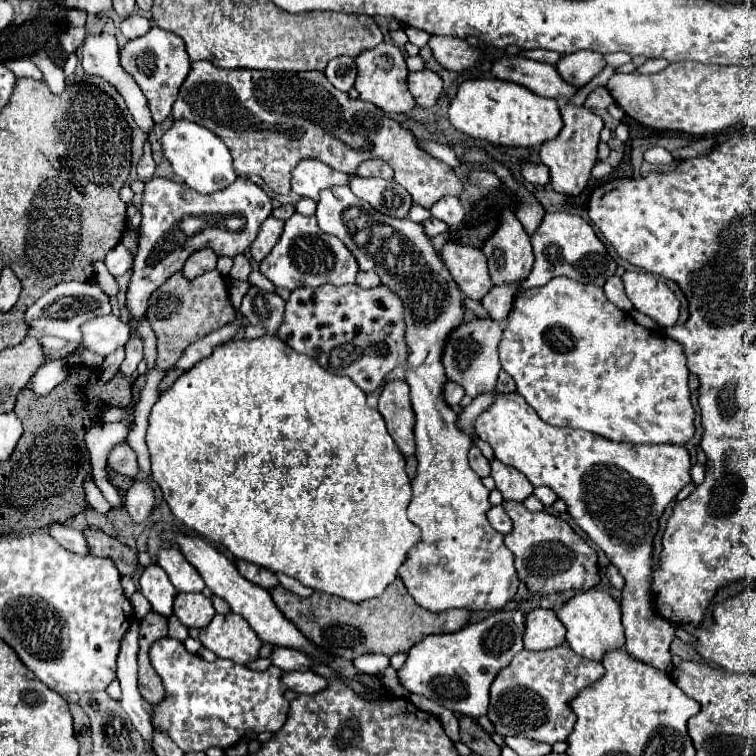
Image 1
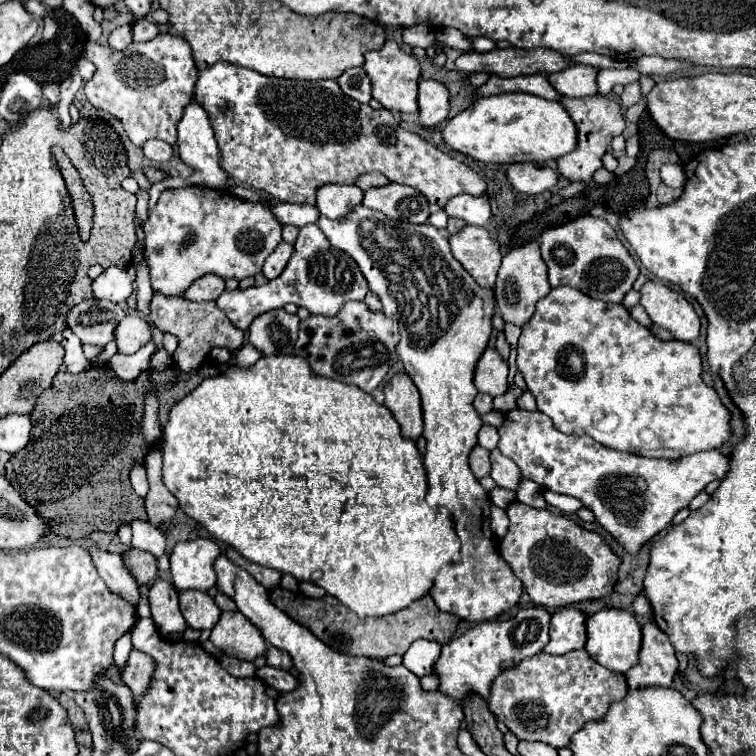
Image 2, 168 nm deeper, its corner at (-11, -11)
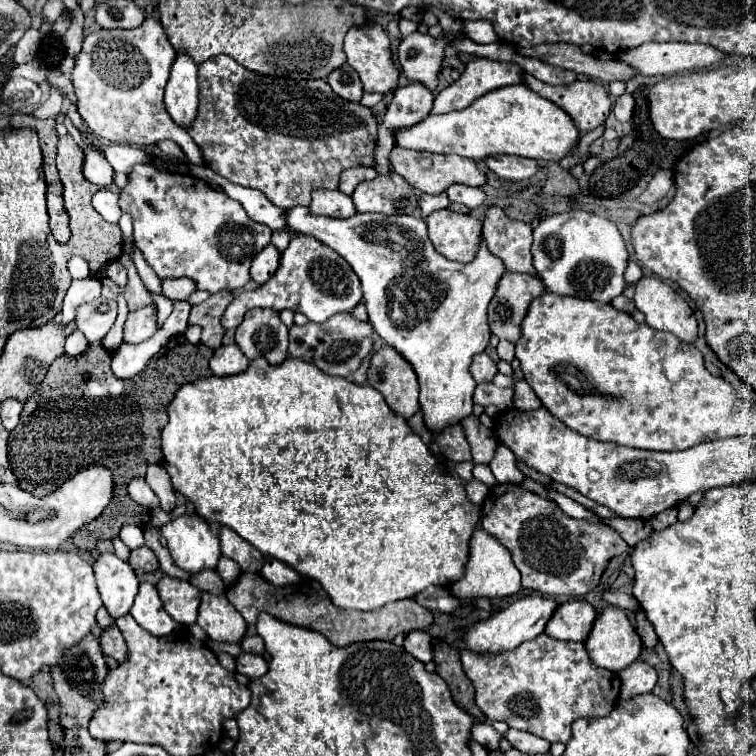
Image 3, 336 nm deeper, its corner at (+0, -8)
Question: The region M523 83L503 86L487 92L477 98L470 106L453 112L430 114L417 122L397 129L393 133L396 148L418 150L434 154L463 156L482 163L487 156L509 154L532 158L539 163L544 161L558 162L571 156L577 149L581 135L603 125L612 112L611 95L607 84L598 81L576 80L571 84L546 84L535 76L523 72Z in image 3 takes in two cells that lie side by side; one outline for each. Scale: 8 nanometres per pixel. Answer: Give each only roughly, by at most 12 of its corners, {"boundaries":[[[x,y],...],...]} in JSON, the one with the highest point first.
{"boundaries":[[[523,72],[523,83],[573,117],[580,135],[612,112],[607,84],[546,84]],[[525,83],[393,133],[396,148],[479,163],[559,163],[573,117]]]}

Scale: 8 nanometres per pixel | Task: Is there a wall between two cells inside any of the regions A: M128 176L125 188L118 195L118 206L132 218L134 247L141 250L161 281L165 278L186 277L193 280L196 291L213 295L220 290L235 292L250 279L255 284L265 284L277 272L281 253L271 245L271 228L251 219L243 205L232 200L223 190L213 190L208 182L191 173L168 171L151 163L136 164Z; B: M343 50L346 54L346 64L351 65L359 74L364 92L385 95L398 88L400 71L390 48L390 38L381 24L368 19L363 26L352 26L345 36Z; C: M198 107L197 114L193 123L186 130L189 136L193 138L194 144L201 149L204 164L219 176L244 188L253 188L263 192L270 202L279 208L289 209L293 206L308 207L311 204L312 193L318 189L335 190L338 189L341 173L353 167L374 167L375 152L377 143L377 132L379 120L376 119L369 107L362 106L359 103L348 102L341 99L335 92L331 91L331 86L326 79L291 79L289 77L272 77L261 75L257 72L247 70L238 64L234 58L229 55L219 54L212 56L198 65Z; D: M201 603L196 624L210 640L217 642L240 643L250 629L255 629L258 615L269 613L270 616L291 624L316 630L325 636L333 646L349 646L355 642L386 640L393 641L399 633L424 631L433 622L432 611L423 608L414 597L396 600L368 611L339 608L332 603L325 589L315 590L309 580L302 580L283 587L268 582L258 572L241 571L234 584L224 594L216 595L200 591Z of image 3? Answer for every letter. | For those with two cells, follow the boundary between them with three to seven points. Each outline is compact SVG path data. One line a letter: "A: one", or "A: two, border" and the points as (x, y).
A: two, border (270, 243), (251, 261), (249, 268), (250, 278)
B: one
C: one
D: two, border (223, 595), (238, 611), (249, 629)

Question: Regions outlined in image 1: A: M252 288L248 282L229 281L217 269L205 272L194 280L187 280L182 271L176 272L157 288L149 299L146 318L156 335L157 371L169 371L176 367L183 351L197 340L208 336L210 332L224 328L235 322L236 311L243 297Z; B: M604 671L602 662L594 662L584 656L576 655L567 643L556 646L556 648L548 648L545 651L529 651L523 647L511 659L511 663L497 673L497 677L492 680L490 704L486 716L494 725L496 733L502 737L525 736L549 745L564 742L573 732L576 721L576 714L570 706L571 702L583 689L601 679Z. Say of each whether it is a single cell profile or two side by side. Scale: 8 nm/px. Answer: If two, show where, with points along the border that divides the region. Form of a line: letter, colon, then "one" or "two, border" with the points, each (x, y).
A: two, border (227, 281), (226, 287), (229, 304), (236, 310)
B: one

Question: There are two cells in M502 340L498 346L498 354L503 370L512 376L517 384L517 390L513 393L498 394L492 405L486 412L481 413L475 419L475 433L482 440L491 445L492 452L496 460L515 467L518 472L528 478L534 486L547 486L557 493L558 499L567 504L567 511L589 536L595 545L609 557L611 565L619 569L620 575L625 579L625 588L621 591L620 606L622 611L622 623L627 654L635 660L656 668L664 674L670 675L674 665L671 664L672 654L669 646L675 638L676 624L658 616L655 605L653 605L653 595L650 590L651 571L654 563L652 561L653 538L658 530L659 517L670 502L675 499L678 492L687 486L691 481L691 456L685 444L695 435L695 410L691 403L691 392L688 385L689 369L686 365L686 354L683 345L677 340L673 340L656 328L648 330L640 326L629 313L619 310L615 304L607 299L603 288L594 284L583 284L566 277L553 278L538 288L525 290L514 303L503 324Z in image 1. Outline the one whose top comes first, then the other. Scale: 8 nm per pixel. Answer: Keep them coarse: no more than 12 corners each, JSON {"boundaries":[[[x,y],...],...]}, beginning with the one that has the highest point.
{"boundaries":[[[602,287],[525,290],[498,346],[546,424],[694,437],[683,345]],[[516,391],[475,419],[496,460],[547,486],[625,579],[627,654],[670,675],[650,590],[684,445],[546,424]]]}

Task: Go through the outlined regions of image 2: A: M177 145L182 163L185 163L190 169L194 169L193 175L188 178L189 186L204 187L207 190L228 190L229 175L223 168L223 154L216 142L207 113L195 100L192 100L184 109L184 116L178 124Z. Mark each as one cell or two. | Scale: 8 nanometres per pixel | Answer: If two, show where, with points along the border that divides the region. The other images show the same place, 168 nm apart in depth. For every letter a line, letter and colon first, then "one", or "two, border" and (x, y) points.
A: one

